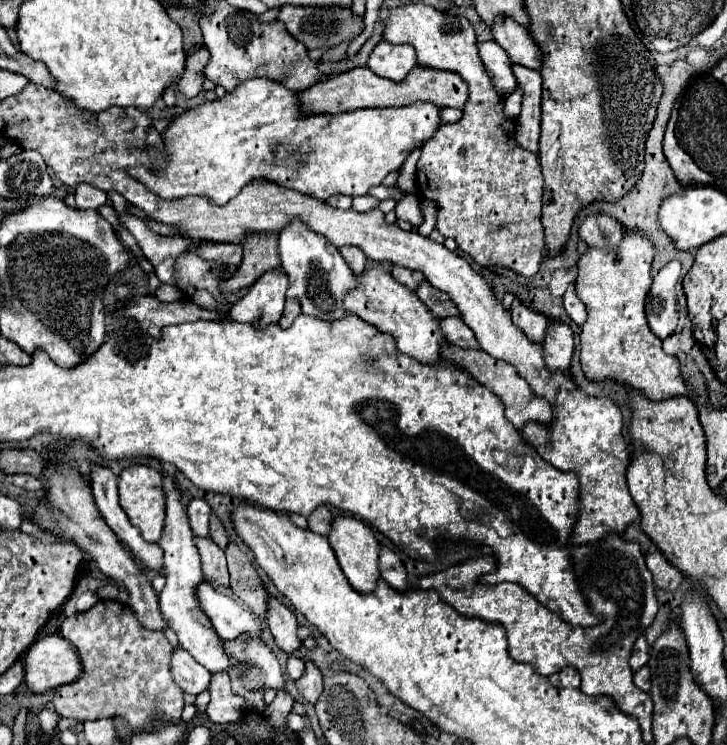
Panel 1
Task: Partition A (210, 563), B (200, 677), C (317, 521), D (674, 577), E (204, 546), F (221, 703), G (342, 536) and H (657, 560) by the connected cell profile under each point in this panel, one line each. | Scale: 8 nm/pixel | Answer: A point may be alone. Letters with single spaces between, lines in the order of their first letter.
A E
B
C
D H
F
G

